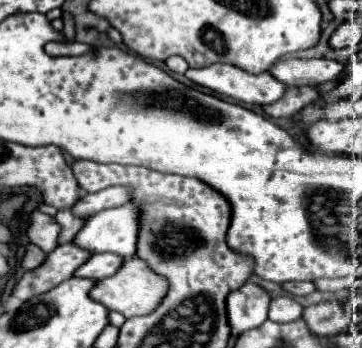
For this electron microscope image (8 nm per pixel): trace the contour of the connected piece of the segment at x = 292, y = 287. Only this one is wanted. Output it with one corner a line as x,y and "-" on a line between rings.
287,282
283,289
292,295
309,295
315,291
315,285
312,282

